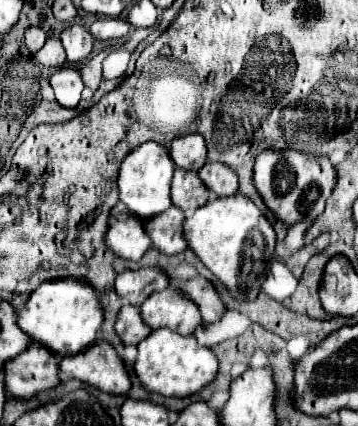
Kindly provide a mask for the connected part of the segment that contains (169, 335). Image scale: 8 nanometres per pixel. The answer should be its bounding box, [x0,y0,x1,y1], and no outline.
[135,327,219,397]

